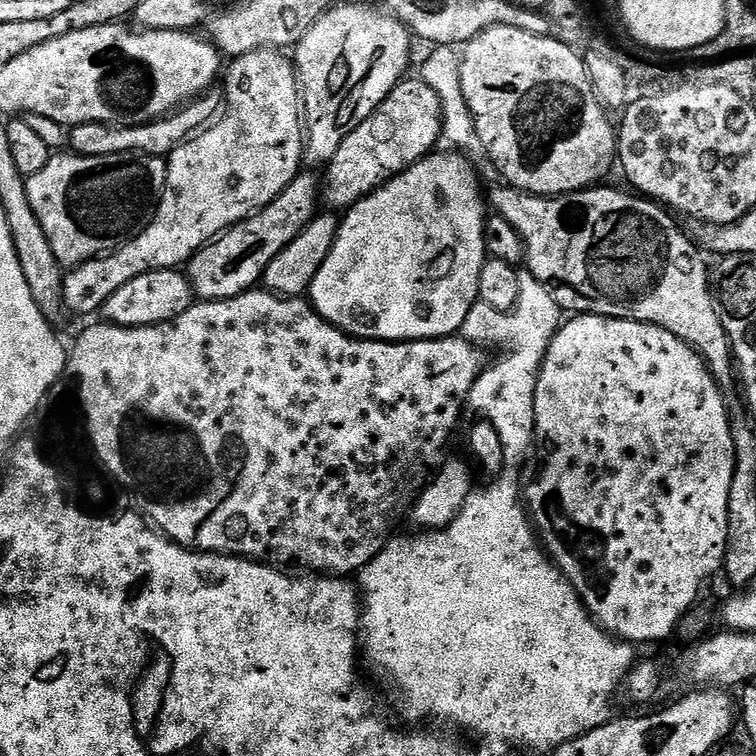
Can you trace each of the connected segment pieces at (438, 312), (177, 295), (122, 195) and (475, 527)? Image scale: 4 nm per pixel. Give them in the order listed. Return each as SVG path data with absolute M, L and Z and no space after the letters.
M437 151L435 154L425 156L414 166L410 166L406 171L389 180L387 184L370 193L369 196L365 196L364 199L353 204L347 211L345 216L348 217L343 217L340 233L337 234L334 246L330 250L326 262L322 262L322 270L318 270L310 289L310 303L323 320L327 320L329 324L333 324L335 328L348 333L349 336L361 340L383 340L385 342L438 340L442 336L455 336L461 331L470 310L478 303L480 298L480 279L482 278L482 270L488 250L488 244L484 240L486 196L485 193L484 196L480 193L482 180L472 161L459 151L447 151Z
M157 268L135 276L122 286L104 304L102 316L107 323L121 328L149 328L155 324L169 324L177 320L194 303L194 289L191 280L183 271L175 268Z
M54 154L38 170L38 174L25 179L26 194L34 214L45 231L57 262L62 266L79 266L88 261L107 257L129 244L150 222L162 202L166 190L167 159L159 156L77 156Z
M505 468L500 473L499 477L493 479L492 484L488 484L485 488L477 487L471 494L468 495L468 501L464 503L464 509L459 512L454 518L454 522L450 522L448 527L439 530L424 530L411 540L410 537L404 536L399 538L393 538L388 541L388 545L385 546L380 553L378 553L374 559L367 564L366 567L361 568L358 573L359 591L362 593L362 656L369 660L376 668L381 668L384 671L386 679L392 683L394 691L400 695L400 712L408 720L428 720L433 716L436 720L449 720L452 724L457 724L460 728L465 728L468 732L473 732L476 736L481 736L484 740L493 740L496 744L509 744L512 748L529 748L532 752L544 752L544 754L550 754L558 746L562 746L566 742L570 742L574 738L578 738L582 734L586 734L590 730L594 730L598 726L608 723L613 719L614 712L612 712L611 700L615 698L616 691L621 691L622 685L627 681L629 672L636 667L638 663L638 657L636 657L637 649L633 645L627 642L621 642L617 637L607 633L595 620L592 619L592 613L588 611L584 606L583 600L580 599L580 595L576 592L576 587L564 577L563 572L552 563L549 553L542 547L541 541L538 539L537 533L534 531L534 525L530 519L529 513L526 511L526 505L522 499L522 484L521 481L516 481L516 475L518 475L517 469Z

